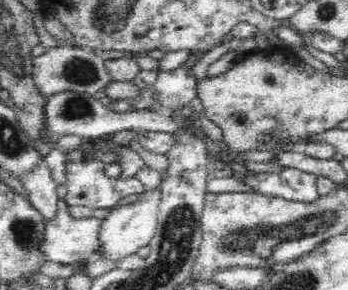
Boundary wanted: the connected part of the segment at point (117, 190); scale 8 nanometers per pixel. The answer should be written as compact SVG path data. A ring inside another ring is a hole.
M94 159L82 163L69 161L65 162L66 167L66 196L65 201L68 206L84 206L91 210L112 208L121 199L132 194L142 194L145 192L144 185L136 177L119 179L107 177L104 173L105 163L101 159Z

